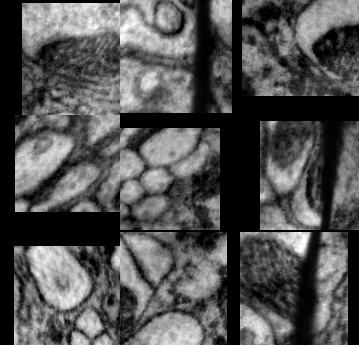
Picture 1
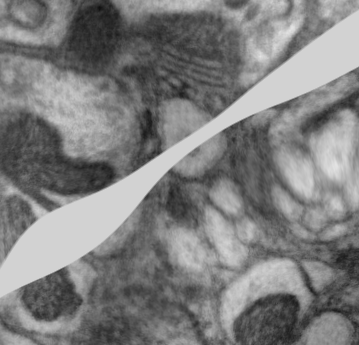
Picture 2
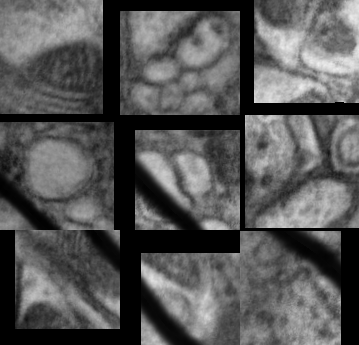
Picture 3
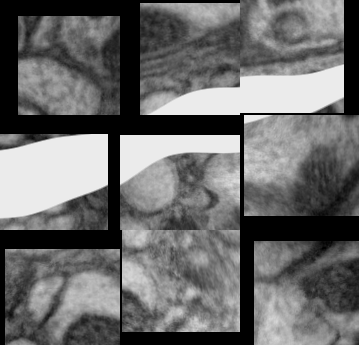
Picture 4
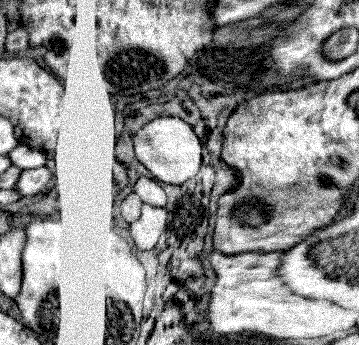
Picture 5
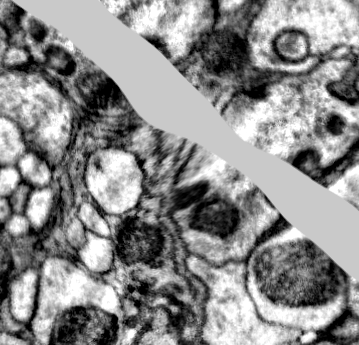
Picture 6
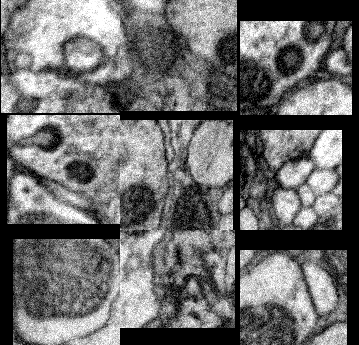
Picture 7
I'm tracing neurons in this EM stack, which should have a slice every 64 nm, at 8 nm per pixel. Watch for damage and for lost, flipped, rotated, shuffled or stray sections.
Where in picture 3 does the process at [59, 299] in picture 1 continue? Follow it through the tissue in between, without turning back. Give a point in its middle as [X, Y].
[58, 167]

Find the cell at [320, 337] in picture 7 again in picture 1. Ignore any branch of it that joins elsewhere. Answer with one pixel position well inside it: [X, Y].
[167, 343]

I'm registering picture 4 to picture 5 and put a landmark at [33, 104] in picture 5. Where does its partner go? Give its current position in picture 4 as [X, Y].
[58, 98]

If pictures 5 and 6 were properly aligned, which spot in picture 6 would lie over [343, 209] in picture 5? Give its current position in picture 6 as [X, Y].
[282, 225]

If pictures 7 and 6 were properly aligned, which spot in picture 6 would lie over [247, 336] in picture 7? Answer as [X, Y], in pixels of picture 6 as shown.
[93, 338]

